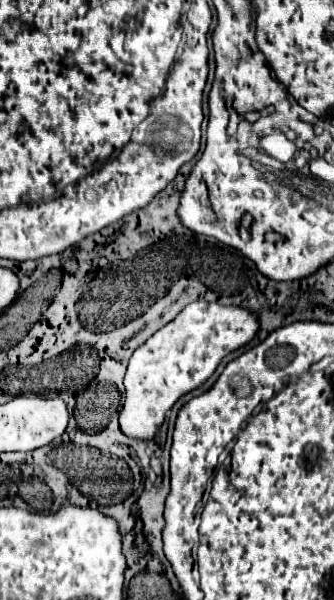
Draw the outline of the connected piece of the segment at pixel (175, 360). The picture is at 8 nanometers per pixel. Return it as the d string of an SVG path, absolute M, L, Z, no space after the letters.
M193 301L193 303L189 303L171 323L167 323L165 327L161 327L157 333L153 333L139 349L135 349L135 353L133 353L133 357L131 357L131 361L129 361L129 367L127 367L127 375L125 375L125 389L127 389L127 397L125 397L125 405L123 405L123 411L121 411L121 417L119 417L119 425L121 425L121 431L125 433L125 435L131 435L131 437L137 437L137 439L145 439L145 441L149 441L149 439L153 439L155 435L157 435L157 429L161 427L161 423L165 421L165 413L173 407L173 403L179 399L179 397L183 397L185 393L189 393L189 391L193 391L193 389L197 389L197 387L201 387L211 375L213 375L213 371L217 369L217 365L219 365L219 361L227 355L227 353L231 353L231 351L235 351L235 349L239 349L239 347L243 347L243 345L247 345L255 335L257 335L257 331L259 331L259 319L249 311L249 309L243 309L243 307L235 307L235 305L217 305L217 303L209 303L209 301Z

